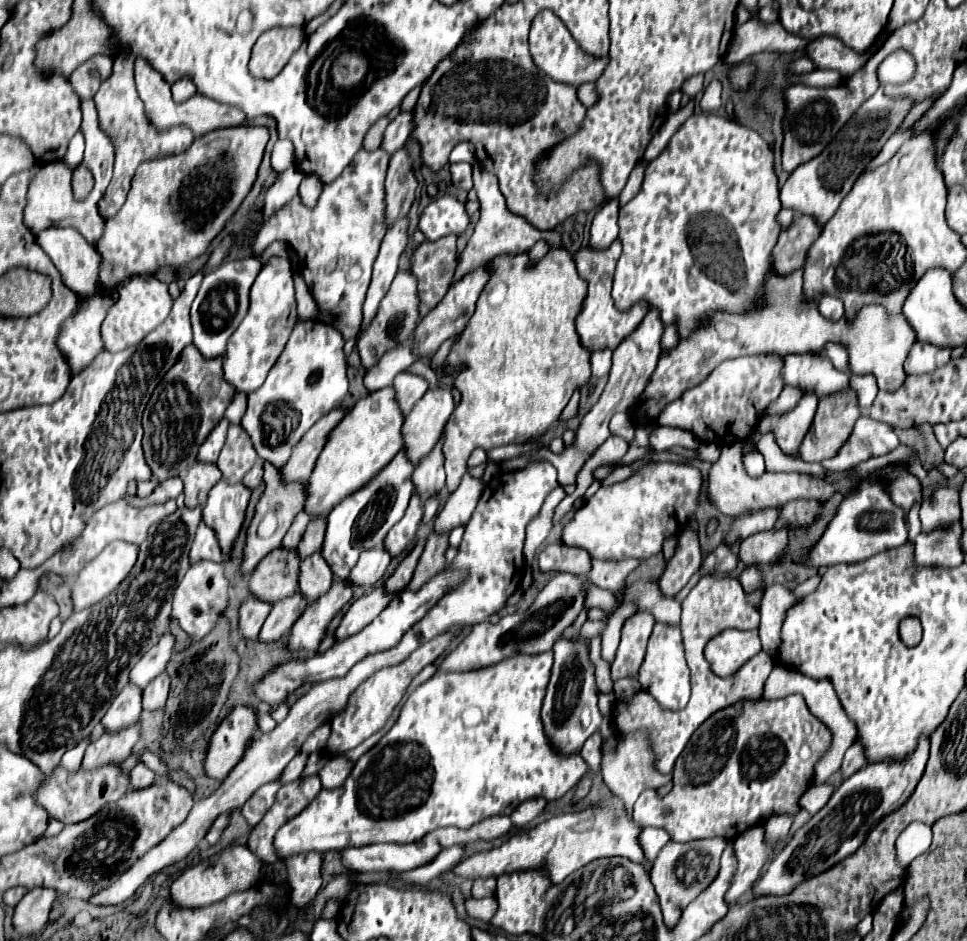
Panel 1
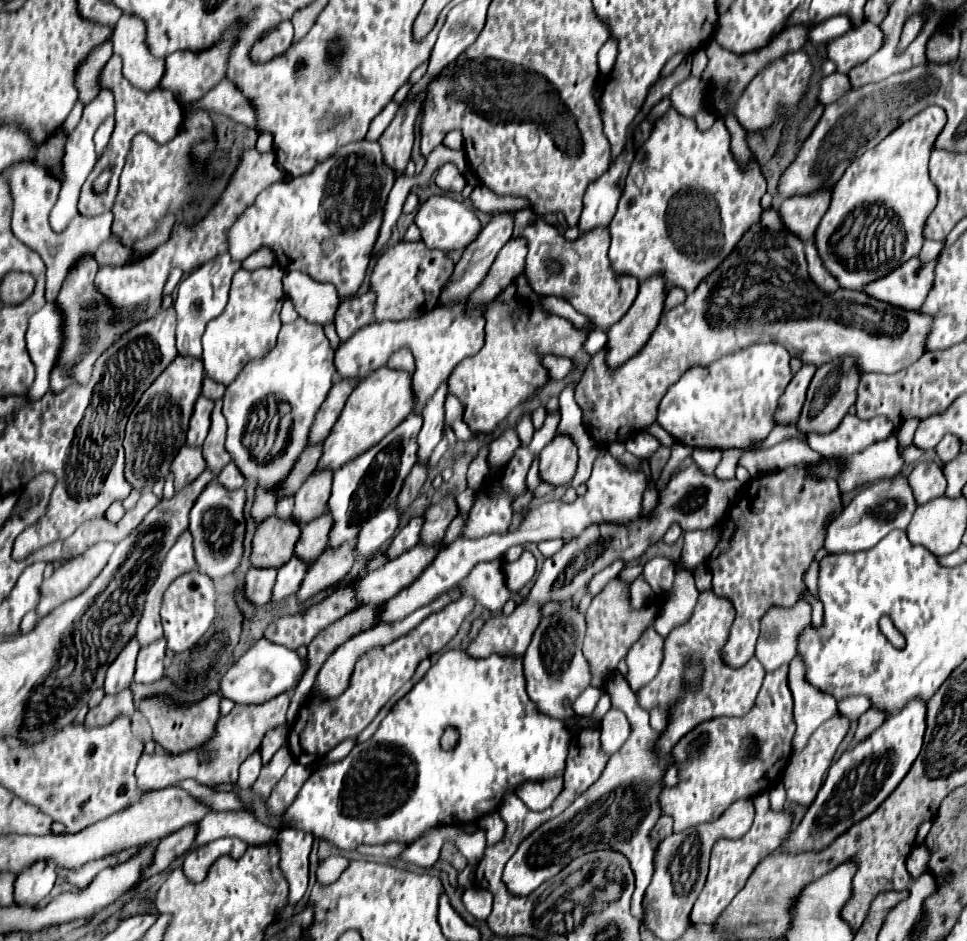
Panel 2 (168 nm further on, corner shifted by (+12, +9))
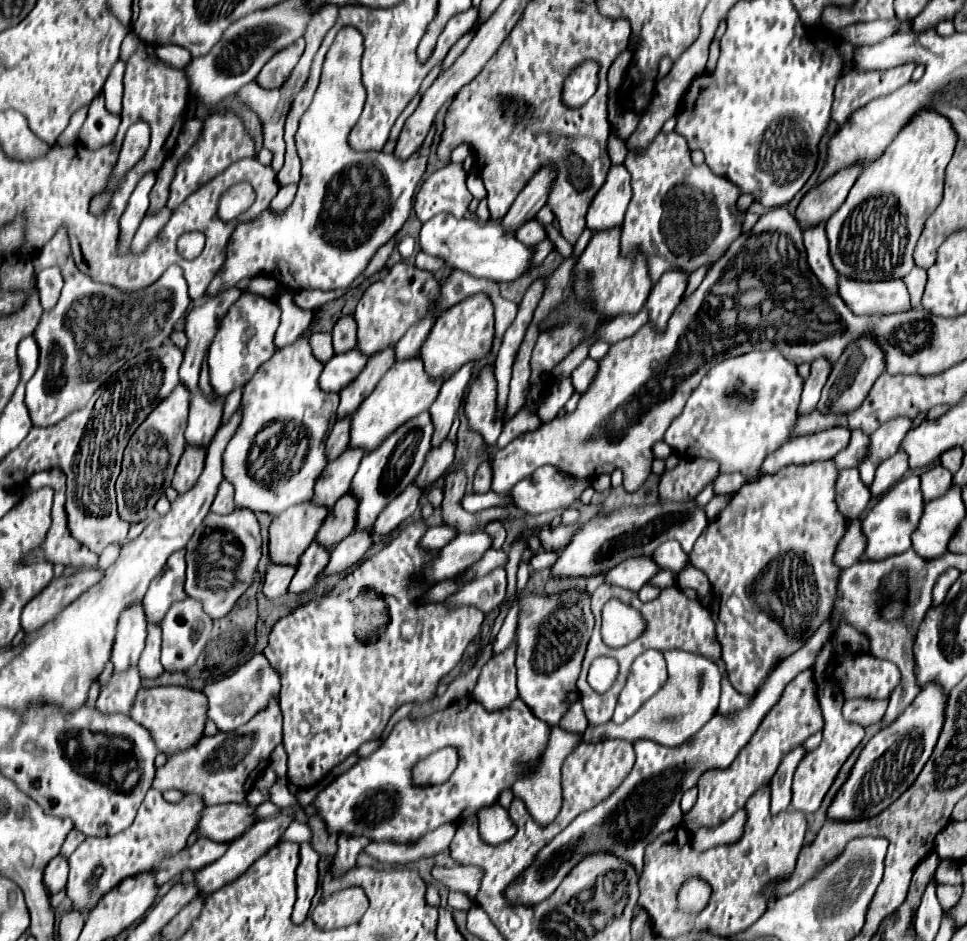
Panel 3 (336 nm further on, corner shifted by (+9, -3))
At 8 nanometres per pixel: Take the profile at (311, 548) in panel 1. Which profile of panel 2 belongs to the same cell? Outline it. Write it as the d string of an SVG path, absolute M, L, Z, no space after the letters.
M330 468L312 472L308 476L308 480L300 486L300 490L294 494L294 498L296 498L294 518L300 524L306 524L306 522L318 518L326 510L328 498L330 498L330 488L332 488L332 474L334 472Z

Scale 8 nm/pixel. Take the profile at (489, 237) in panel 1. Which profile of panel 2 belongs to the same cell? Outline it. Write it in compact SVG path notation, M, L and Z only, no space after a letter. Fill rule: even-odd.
M518 210L514 212L514 236L528 240L528 258L526 258L526 280L532 292L536 290L556 290L556 296L568 300L580 314L592 320L598 328L608 330L616 324L632 306L638 280L634 276L620 276L612 270L608 260L610 246L610 230L594 228L590 232L582 232L576 242L568 242L558 234L558 230L542 220L542 216L534 214L534 210ZM550 262L558 262L562 268L550 270Z

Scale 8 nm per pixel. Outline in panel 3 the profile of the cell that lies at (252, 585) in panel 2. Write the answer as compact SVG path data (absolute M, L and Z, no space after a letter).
M269 564L267 566L267 574L265 574L265 582L263 582L263 596L267 600L275 600L281 594L287 594L287 586L293 578L295 566L283 566L283 564Z

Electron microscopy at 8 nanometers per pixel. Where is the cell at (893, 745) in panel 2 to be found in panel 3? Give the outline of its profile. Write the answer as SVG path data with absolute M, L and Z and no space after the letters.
M923 686L913 704L889 726L879 730L861 750L849 778L839 788L827 808L827 820L833 822L855 822L867 820L889 808L919 776L921 768L929 760L935 742L943 726L943 708L947 692L941 686Z

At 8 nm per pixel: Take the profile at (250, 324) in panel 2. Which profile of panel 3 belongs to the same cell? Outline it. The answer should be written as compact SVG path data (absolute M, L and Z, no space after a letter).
M243 292L241 298L229 308L221 328L209 348L209 380L219 396L227 396L235 388L245 386L257 368L275 354L275 332L279 328L281 310L275 300L261 294Z

